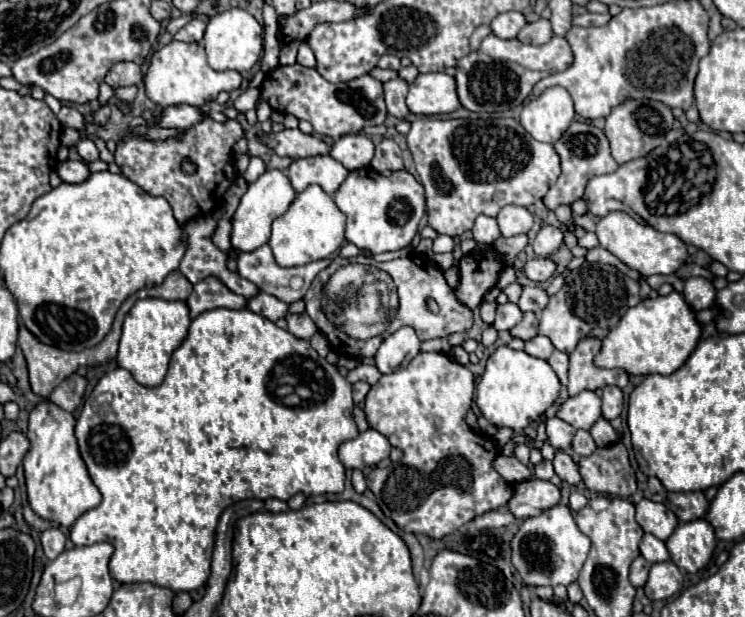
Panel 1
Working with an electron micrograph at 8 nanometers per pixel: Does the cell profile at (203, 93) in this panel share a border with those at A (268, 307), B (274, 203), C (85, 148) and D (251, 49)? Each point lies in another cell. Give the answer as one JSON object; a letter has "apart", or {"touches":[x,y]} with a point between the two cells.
{"A":"apart","B":"apart","C":"apart","D":{"touches":[219,70]}}

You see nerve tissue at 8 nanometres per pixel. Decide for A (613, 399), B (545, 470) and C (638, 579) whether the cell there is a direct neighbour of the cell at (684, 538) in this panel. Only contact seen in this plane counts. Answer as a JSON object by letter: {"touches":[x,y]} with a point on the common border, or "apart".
{"A":"apart","B":"apart","C":"apart"}

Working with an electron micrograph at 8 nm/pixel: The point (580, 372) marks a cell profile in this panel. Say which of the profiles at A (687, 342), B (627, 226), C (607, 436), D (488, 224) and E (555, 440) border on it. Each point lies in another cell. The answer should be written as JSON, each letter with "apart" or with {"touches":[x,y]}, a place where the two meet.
{"A":{"touches":[606,368]},"B":"apart","C":"apart","D":"apart","E":"apart"}

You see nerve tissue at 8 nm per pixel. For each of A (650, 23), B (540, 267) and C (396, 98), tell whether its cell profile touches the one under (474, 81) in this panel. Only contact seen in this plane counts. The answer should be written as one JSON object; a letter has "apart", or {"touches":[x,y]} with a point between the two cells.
{"A":{"touches":[559,71]},"B":"apart","C":"apart"}

